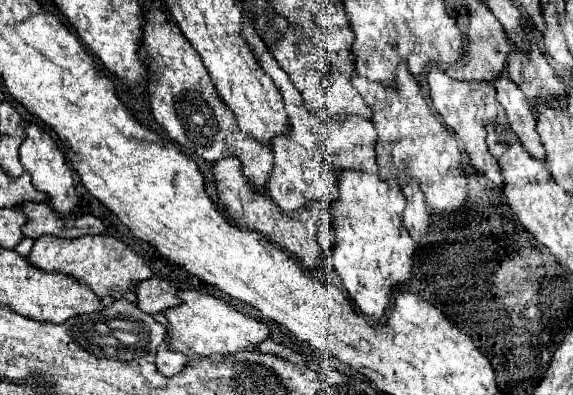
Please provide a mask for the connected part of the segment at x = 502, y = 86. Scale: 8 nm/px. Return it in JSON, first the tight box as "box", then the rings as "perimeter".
{"box":[495,74,547,162],"perimeter":[[[507,74],[495,82],[495,90],[497,90],[497,100],[505,108],[505,116],[507,116],[511,130],[517,134],[519,142],[527,148],[527,152],[531,152],[531,156],[535,156],[539,162],[543,162],[547,154],[543,152],[543,144],[535,130],[535,126],[537,126],[535,114],[529,108],[529,104],[525,102],[523,92],[509,80]]]}

